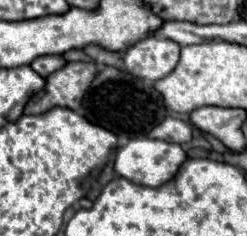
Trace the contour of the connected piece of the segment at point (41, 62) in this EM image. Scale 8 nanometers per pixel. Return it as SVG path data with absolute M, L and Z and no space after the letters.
M39 56L31 62L31 68L39 74L39 76L49 76L51 72L55 72L55 68L63 68L65 60L61 56Z

